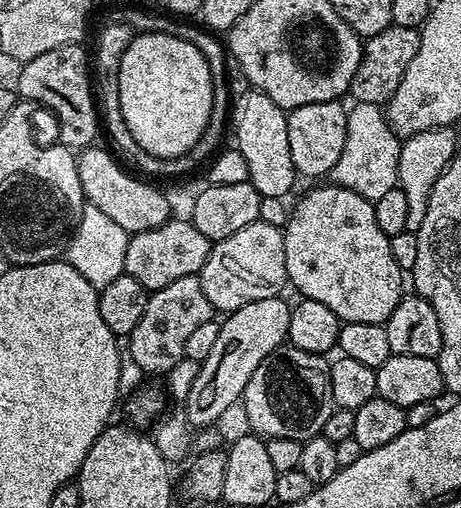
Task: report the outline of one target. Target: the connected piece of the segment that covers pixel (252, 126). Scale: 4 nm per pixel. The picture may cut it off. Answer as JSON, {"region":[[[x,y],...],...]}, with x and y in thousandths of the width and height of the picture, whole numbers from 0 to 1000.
{"region":[[[540,173],[538,183],[529,183],[508,199],[508,246],[512,238],[512,278],[508,289],[534,313],[534,337],[538,339],[536,356],[542,358],[570,388],[623,390],[623,380],[640,368],[646,358],[646,343],[638,329],[638,313],[629,313],[629,272],[620,250],[625,248],[625,222],[586,187],[566,183],[562,175]]]}

